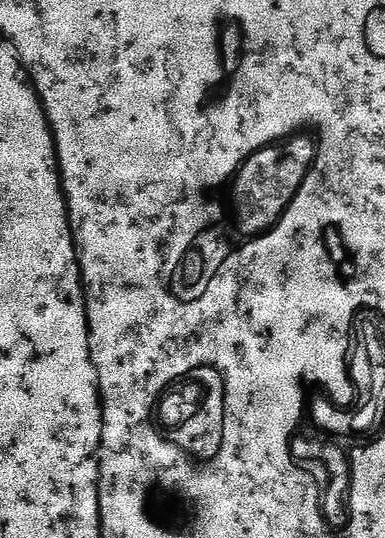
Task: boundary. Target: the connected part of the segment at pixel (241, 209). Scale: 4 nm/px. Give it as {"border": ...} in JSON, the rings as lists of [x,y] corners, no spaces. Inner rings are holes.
{"border":[[[297,132],[275,142],[249,157],[241,165],[234,180],[234,211],[239,229],[250,236],[271,229],[298,193],[317,152],[315,139],[306,132]]]}

